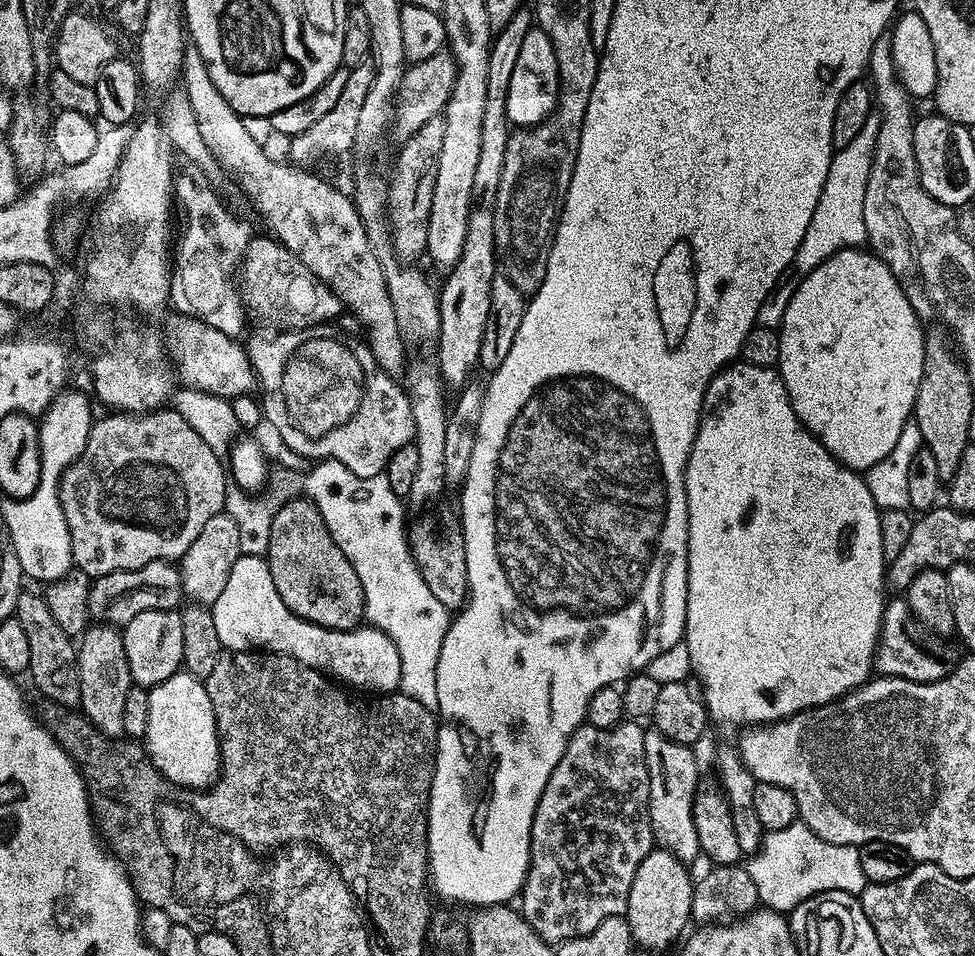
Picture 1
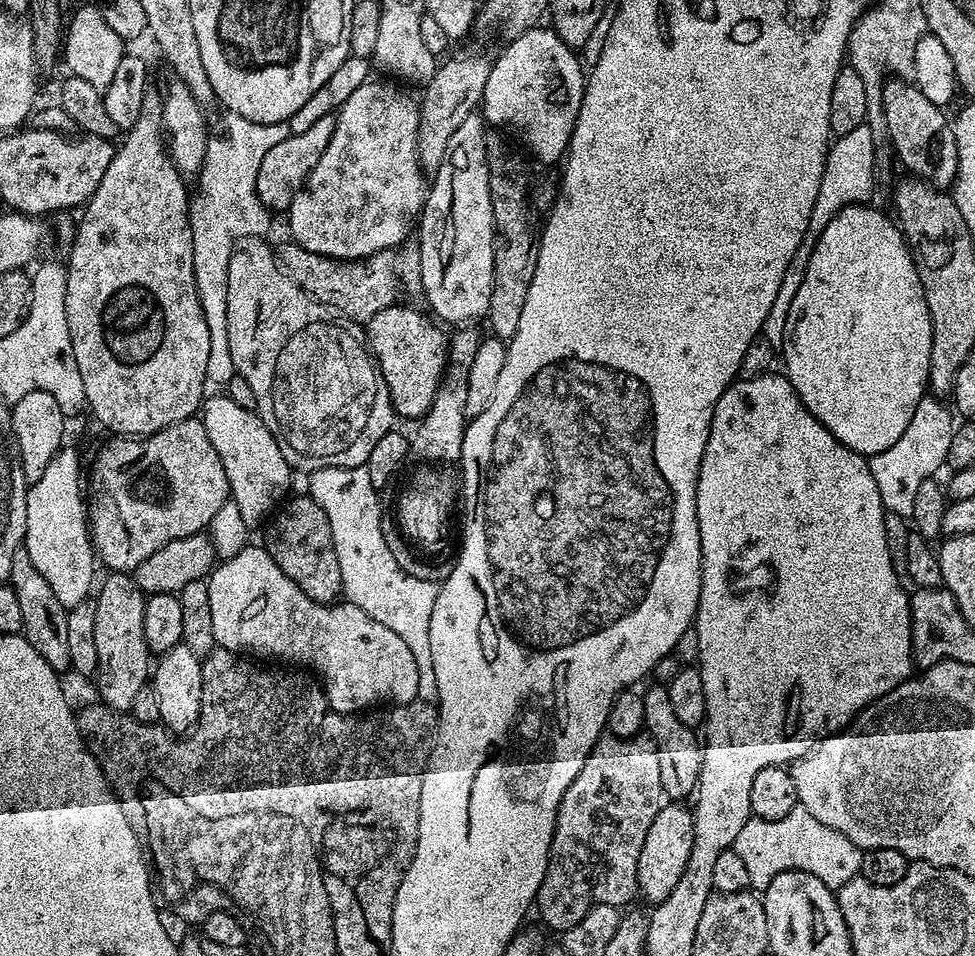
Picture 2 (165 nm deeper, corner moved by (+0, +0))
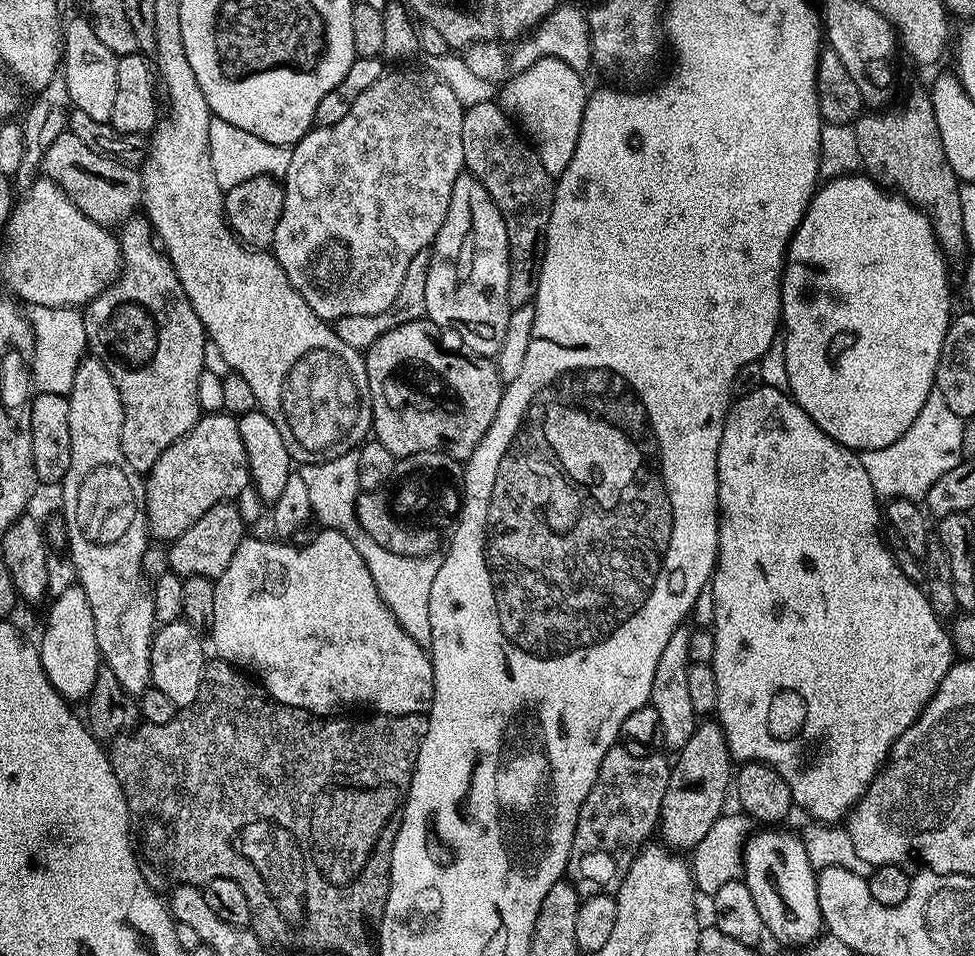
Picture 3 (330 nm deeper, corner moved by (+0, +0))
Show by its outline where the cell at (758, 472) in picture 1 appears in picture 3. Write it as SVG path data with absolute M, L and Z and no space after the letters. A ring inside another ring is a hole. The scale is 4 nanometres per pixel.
M761 386L755 388L750 394L739 397L729 407L728 417L724 420L722 442L718 446L718 502L720 503L720 545L718 546L718 554L716 555L716 569L712 572L712 579L710 581L710 593L712 592L712 624L710 624L710 631L713 634L714 640L711 666L714 670L714 678L718 682L718 706L714 713L715 719L722 726L733 761L747 762L750 760L759 760L762 764L770 765L774 770L778 770L778 774L782 774L782 778L786 778L786 782L790 785L792 803L799 811L801 808L802 811L809 812L812 815L811 819L813 821L833 826L839 825L847 817L848 813L856 807L856 804L862 798L862 794L868 789L868 783L883 768L884 761L887 760L888 752L894 746L894 742L919 718L920 711L928 705L930 698L938 690L942 678L946 678L946 674L951 670L954 663L952 637L949 629L945 627L940 617L934 614L934 610L928 601L928 595L924 593L923 587L917 581L915 584L896 565L896 560L892 557L891 550L884 545L884 540L880 537L880 524L882 528L882 504L876 495L874 486L870 486L870 478L866 475L866 466L862 466L859 455L853 449L842 446L837 440L827 436L812 421L810 414L806 414L806 410L802 410L802 406L798 406L798 402L793 400L785 389Z

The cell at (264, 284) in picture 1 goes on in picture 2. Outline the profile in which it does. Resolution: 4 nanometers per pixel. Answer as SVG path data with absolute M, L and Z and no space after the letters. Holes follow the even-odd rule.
M287 242L278 248L278 259L285 272L292 277L297 286L304 291L305 297L311 298L315 303L323 304L325 308L341 315L349 322L366 322L378 314L378 310L386 310L390 305L397 303L401 295L402 285L396 275L396 262L391 251L380 252L376 256L368 257L366 262L358 260L332 260L328 256L319 256L310 250L301 248L295 242Z

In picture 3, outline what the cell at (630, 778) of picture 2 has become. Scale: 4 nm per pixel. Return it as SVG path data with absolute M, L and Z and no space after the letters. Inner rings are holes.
M619 746L611 748L598 766L598 778L582 802L578 826L568 859L567 879L582 898L615 894L626 878L626 870L641 848L649 843L648 836L657 831L662 798L672 769L664 754L635 756Z

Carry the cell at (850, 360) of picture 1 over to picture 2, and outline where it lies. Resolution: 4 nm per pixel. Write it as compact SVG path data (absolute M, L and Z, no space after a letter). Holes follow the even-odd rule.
M851 204L850 207L844 208L837 214L835 218L826 226L826 230L822 230L822 234L816 237L816 245L812 248L812 253L808 259L808 265L804 271L802 278L802 286L798 286L798 294L794 294L794 302L790 302L790 314L786 314L786 334L784 335L784 346L782 349L782 360L784 356L783 375L787 376L790 386L794 386L794 390L798 394L798 398L806 406L806 410L810 410L810 414L814 418L818 418L818 422L822 422L822 426L826 426L826 430L830 430L830 434L834 434L834 438L839 444L844 444L850 450L854 450L865 458L871 458L874 454L878 454L882 450L890 450L890 446L894 446L894 442L898 442L898 438L902 438L906 426L910 426L910 418L914 418L914 410L918 406L918 402L926 395L928 388L928 371L930 370L930 338L932 337L932 327L930 326L930 314L926 306L926 294L922 290L922 282L918 278L918 270L916 264L912 260L912 251L908 248L908 243L904 240L904 234L900 231L895 219L891 215L883 216L878 209L872 208L868 204Z

